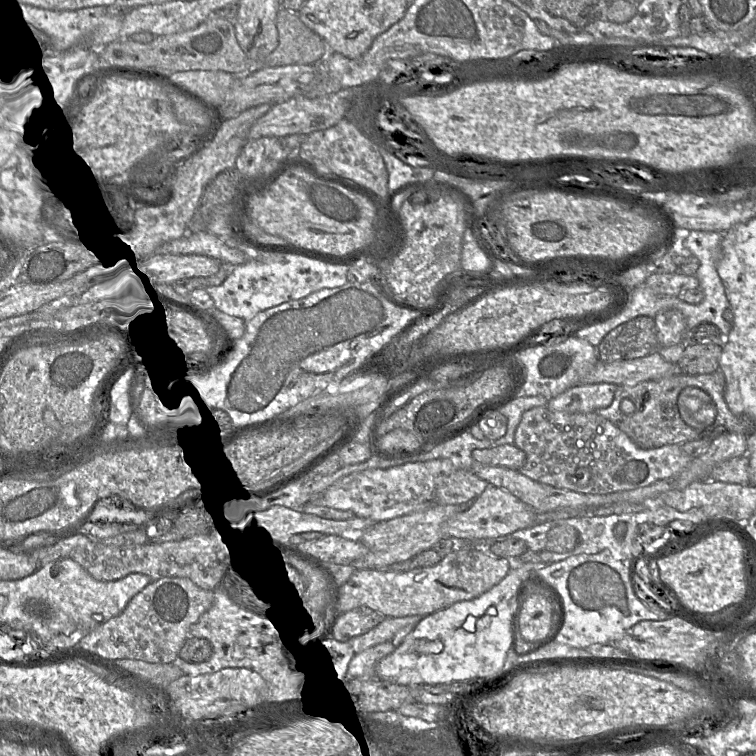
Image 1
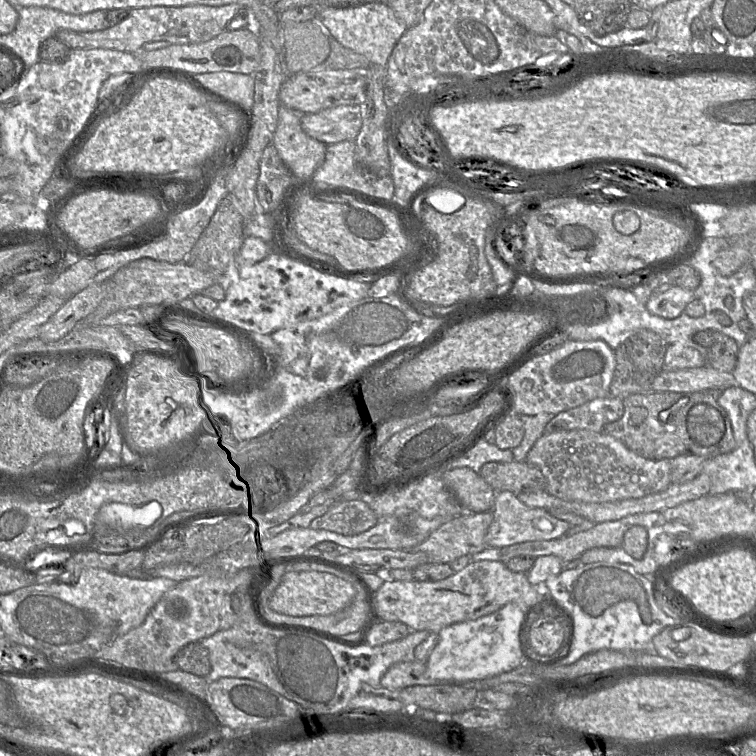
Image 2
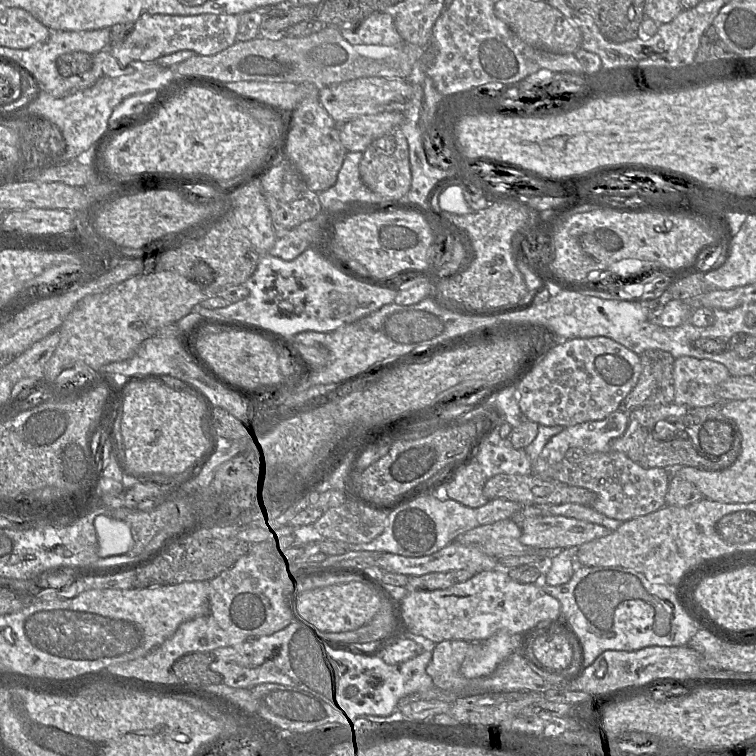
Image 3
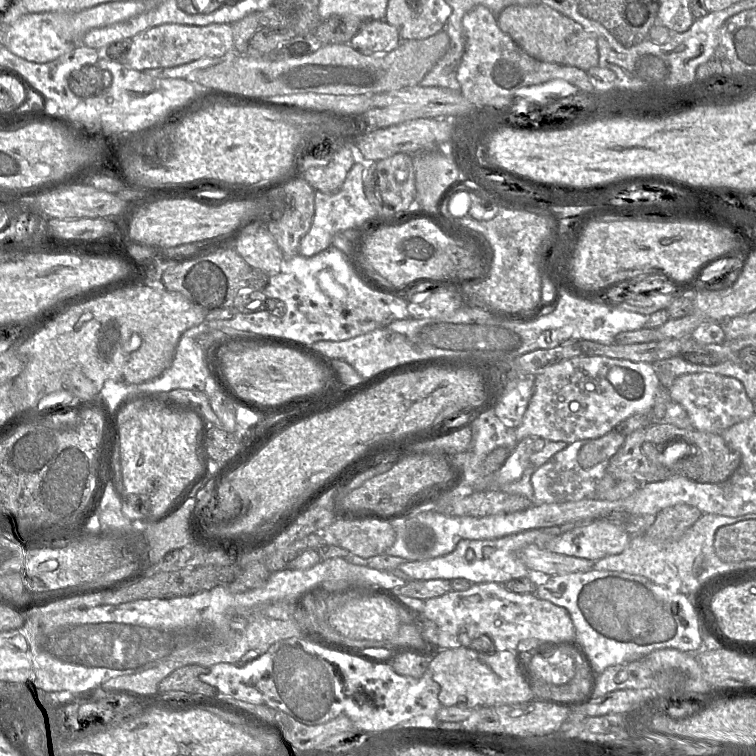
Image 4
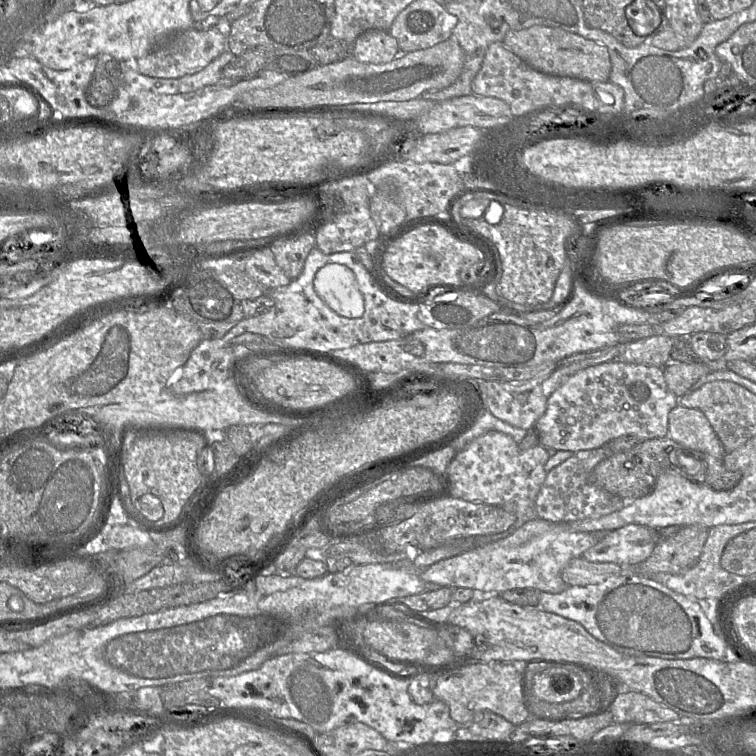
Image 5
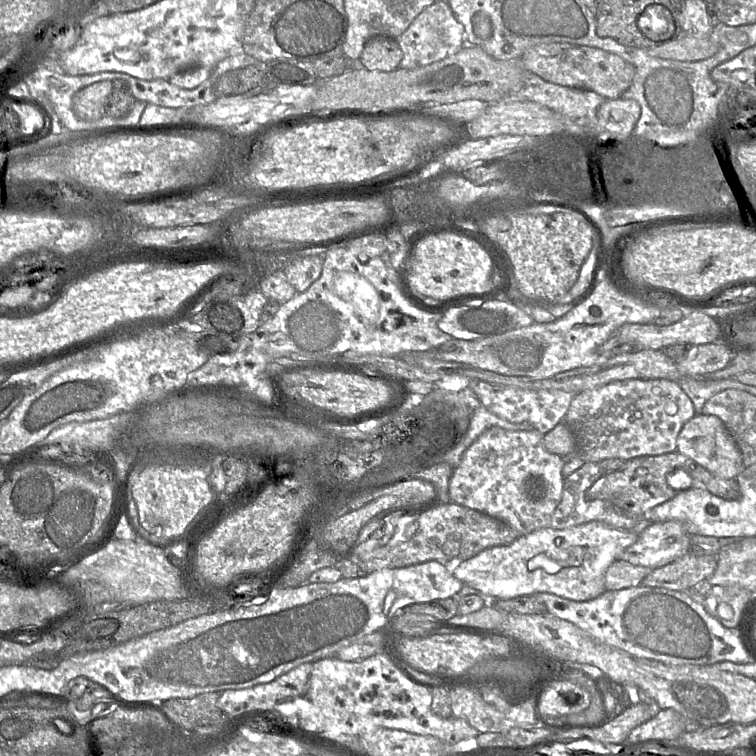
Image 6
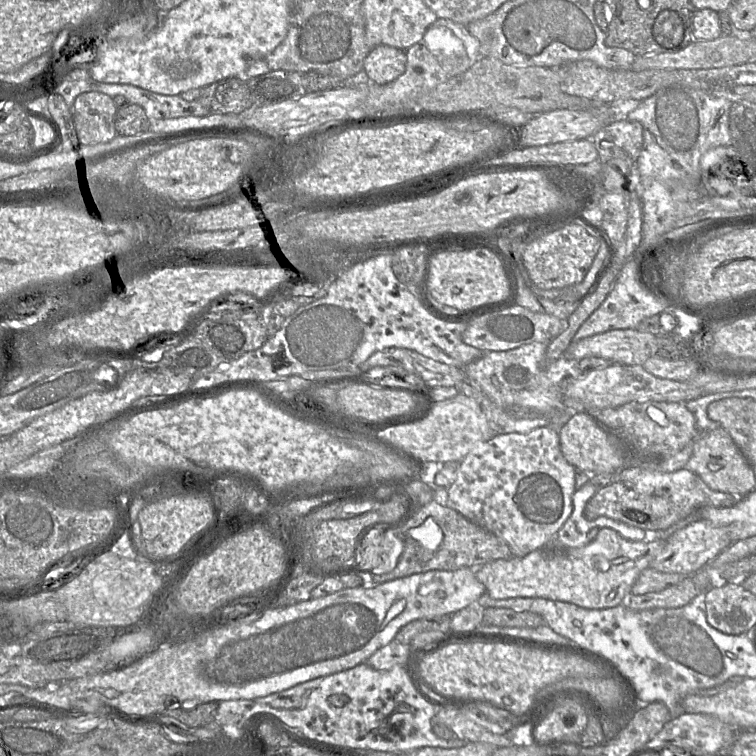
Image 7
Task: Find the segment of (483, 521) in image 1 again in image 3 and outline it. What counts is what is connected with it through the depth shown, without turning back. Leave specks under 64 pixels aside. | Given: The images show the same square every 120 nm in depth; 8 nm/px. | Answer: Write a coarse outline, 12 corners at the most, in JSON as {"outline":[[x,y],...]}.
{"outline":[[530,515],[524,545],[579,547],[612,532],[558,515]]}

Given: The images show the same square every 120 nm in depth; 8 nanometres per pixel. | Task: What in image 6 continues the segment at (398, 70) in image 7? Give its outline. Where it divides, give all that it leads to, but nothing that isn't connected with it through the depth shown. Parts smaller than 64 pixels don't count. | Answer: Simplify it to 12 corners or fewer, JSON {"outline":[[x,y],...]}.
{"outline":[[378,35],[358,61],[367,70],[390,72],[402,58],[396,39]]}

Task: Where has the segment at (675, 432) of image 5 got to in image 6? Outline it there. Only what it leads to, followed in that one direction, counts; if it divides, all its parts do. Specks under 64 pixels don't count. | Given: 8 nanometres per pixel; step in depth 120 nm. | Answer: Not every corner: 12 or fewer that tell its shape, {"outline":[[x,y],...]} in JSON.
{"outline":[[695,414],[677,451],[710,471],[736,479],[741,452],[721,419]]}

